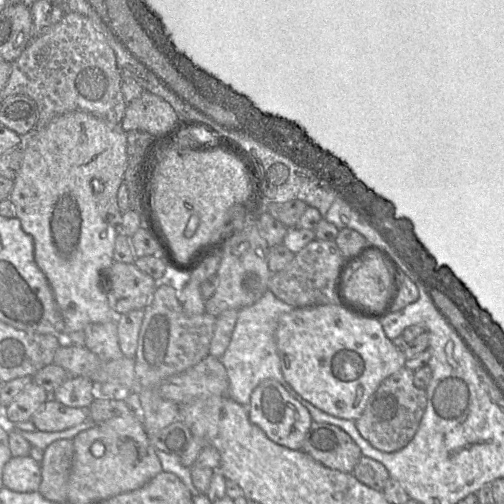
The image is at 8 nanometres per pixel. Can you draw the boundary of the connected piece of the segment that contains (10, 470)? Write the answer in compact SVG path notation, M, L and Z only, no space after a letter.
M30 455L12 457L3 468L2 481L14 492L36 492L42 481L40 463Z

